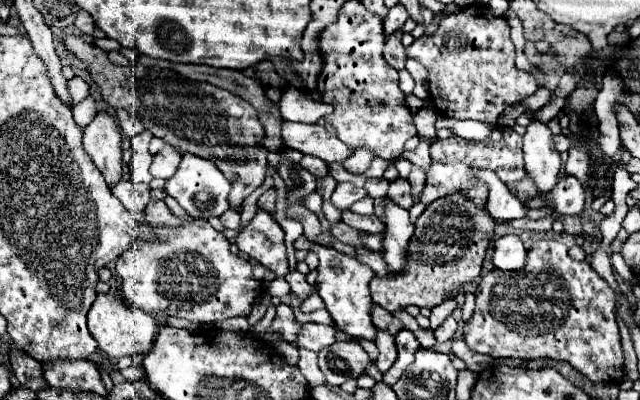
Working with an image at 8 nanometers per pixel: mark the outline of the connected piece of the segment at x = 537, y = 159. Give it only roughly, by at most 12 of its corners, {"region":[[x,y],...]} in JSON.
{"region":[[537,119],[527,125],[523,155],[539,193],[559,181],[561,157],[553,133]]}

